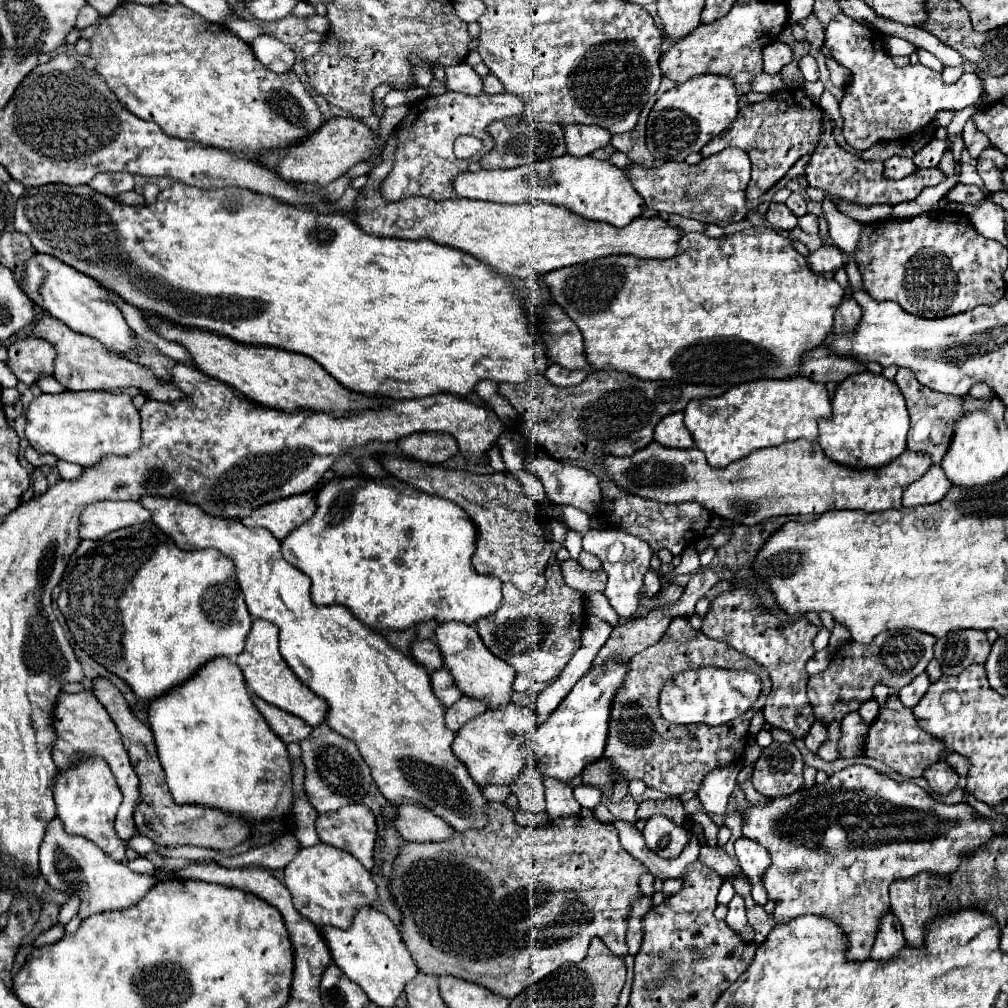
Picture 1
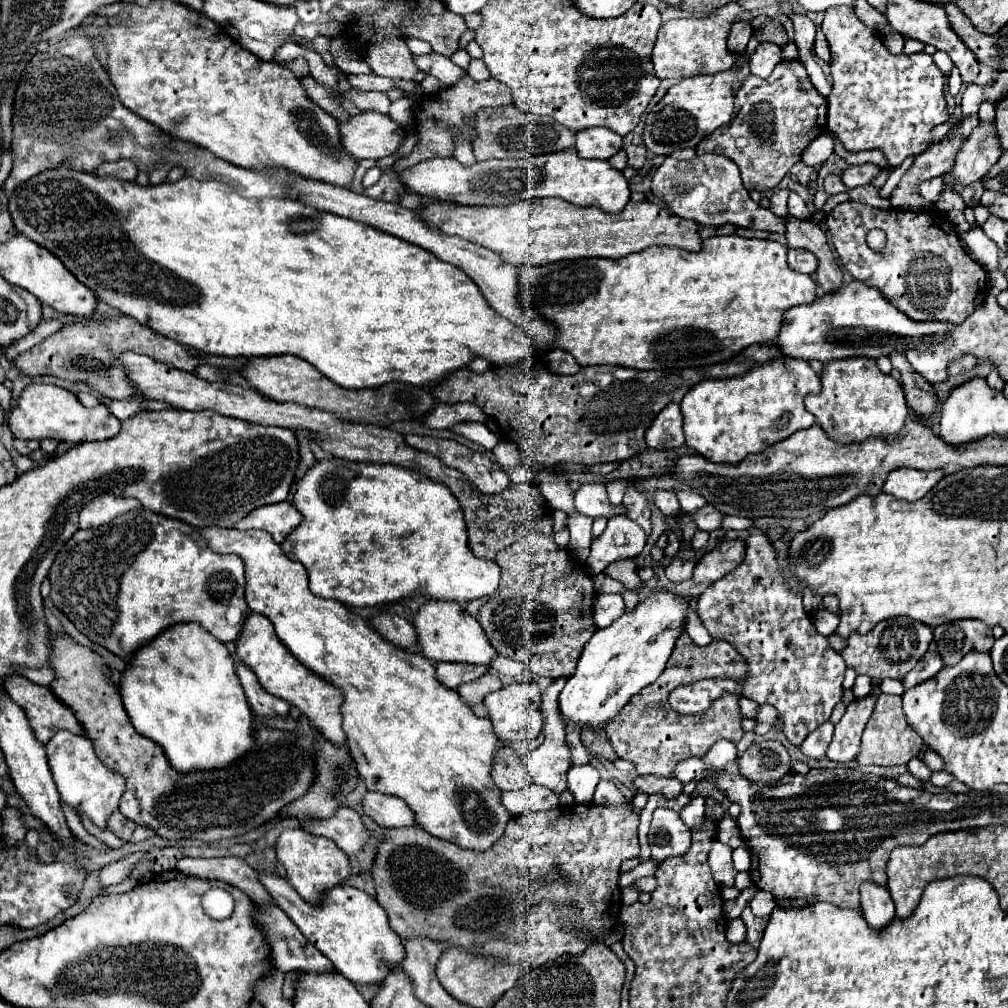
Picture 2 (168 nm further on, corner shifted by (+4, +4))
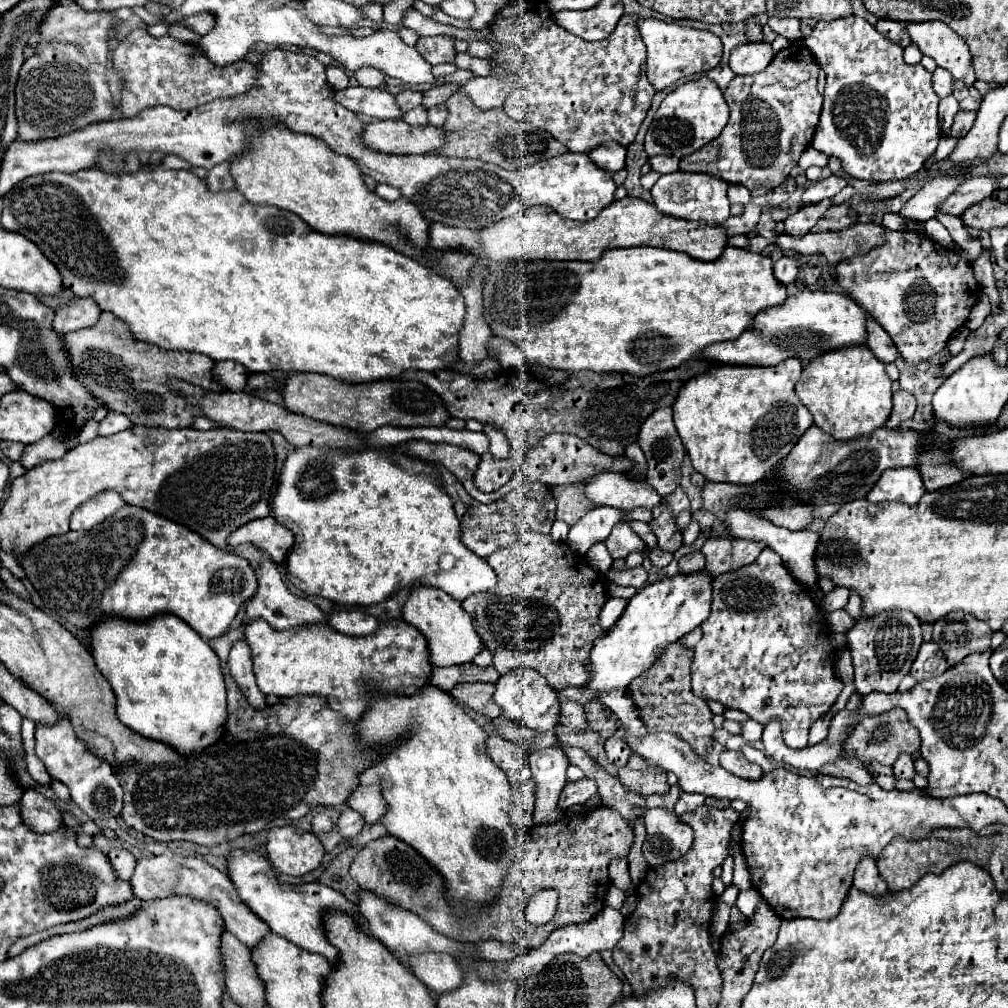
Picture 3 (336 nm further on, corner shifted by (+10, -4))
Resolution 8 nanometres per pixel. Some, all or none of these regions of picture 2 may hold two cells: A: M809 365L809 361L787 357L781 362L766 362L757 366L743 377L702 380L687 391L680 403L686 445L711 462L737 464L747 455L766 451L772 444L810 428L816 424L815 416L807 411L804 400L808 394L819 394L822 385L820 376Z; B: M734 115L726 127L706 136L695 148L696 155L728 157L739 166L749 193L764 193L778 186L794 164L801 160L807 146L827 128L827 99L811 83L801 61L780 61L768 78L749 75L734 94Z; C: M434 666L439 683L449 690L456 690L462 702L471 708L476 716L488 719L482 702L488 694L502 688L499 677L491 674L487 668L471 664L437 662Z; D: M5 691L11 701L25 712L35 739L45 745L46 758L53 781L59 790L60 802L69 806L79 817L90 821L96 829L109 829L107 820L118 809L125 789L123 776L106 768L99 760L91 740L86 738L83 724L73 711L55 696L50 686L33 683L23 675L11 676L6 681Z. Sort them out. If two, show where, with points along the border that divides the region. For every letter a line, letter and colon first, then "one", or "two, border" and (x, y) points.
A: one
B: one
C: two, border (488, 671), (475, 679), (464, 682), (456, 690)
D: two, border (85, 737), (70, 731), (60, 730), (46, 742), (46, 745)

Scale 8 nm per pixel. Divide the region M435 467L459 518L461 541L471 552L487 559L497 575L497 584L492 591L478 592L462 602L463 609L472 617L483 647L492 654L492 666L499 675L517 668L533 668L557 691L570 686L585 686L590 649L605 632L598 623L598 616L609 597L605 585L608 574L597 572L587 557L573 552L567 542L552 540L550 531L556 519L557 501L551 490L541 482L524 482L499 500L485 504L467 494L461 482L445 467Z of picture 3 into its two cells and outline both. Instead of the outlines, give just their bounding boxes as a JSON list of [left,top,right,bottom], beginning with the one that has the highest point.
[[436,465,557,559],[462,531,609,691]]

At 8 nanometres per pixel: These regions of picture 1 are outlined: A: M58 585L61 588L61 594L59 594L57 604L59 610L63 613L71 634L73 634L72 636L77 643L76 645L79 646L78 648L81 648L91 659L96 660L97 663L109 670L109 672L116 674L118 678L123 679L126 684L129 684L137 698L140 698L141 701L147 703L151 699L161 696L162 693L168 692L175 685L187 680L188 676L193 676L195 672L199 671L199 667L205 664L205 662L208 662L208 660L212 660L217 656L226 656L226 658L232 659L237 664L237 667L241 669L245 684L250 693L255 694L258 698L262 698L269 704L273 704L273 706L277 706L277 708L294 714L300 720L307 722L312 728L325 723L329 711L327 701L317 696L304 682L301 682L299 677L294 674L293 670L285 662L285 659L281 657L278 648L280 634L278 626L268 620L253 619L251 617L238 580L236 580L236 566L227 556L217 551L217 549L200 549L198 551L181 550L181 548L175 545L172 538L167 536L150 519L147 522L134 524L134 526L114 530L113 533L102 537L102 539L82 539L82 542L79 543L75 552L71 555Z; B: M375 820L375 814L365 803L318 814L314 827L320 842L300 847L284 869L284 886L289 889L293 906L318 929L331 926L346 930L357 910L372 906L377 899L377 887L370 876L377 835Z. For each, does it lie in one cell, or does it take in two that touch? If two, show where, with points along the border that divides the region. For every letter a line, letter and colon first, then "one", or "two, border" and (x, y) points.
A: two, border (254, 619), (242, 650), (232, 659)
B: two, border (320, 841), (350, 853), (369, 871)

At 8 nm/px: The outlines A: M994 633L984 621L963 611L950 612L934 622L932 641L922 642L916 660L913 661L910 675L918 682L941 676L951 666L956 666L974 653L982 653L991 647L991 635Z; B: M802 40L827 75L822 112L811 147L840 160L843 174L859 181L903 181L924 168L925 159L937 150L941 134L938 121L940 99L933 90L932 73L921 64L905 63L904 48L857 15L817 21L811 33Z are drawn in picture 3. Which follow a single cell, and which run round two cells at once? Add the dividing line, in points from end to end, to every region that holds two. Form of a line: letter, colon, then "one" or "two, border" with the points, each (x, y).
A: two, border (931, 641), (944, 654), (946, 662), (950, 666)
B: one

